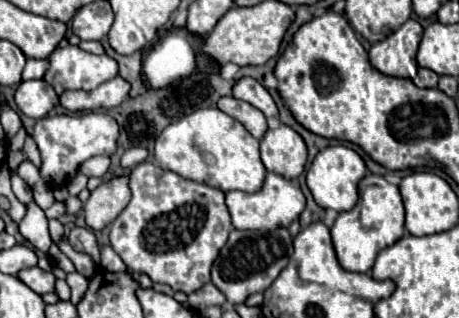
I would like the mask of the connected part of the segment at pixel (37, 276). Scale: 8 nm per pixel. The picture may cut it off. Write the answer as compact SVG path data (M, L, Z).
M39 267L21 269L21 271L17 273L17 277L19 277L27 287L31 287L35 293L39 293L39 295L49 293L49 291L55 291L55 277L53 277L53 273L43 271L43 269L39 269Z

